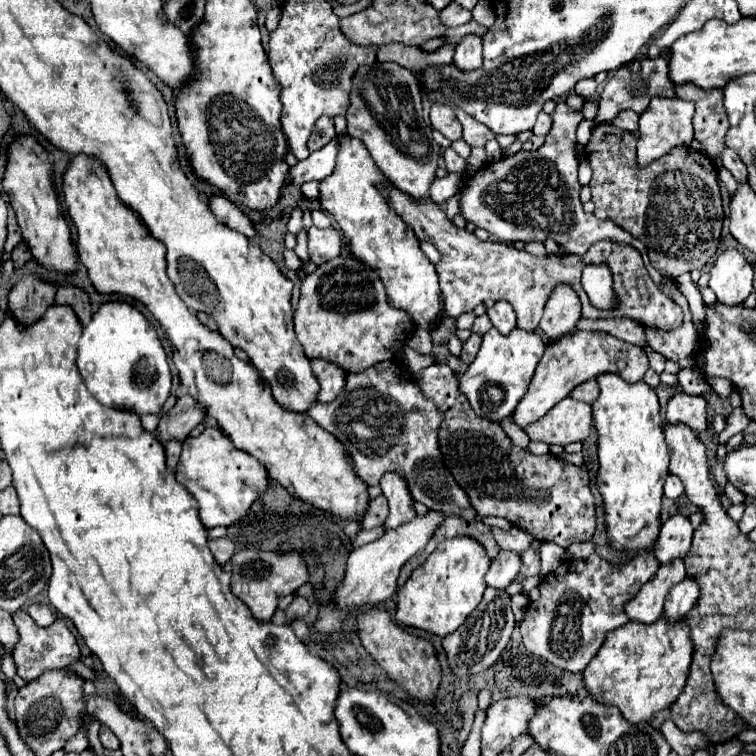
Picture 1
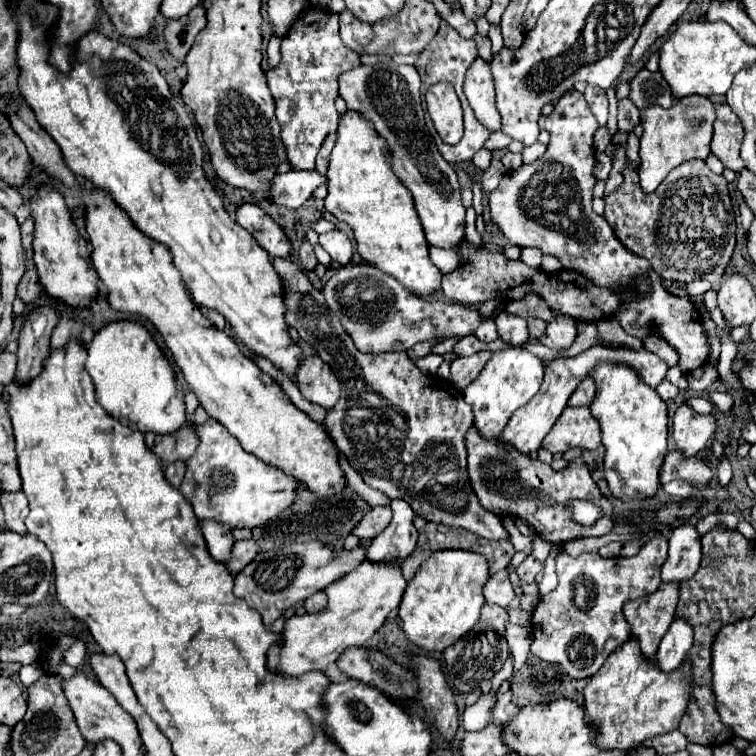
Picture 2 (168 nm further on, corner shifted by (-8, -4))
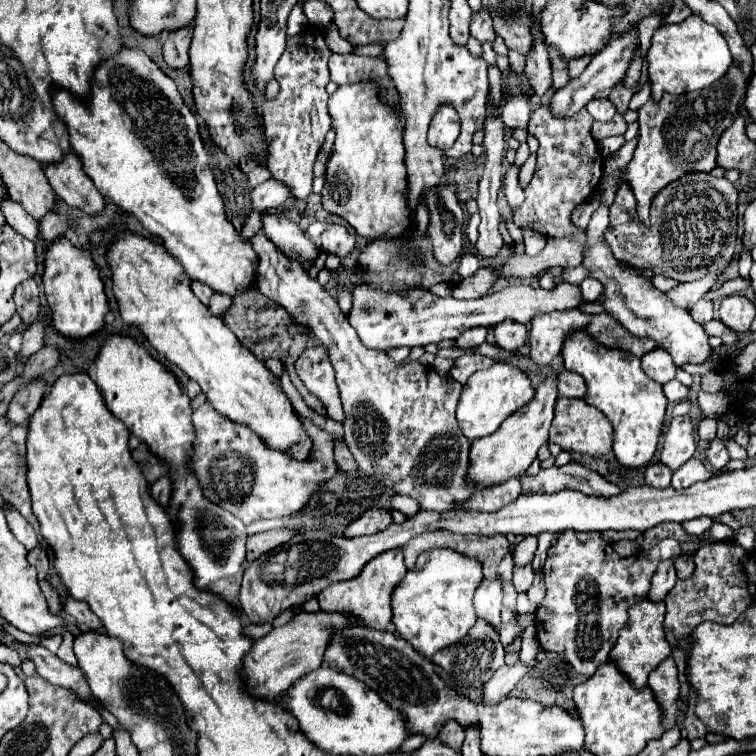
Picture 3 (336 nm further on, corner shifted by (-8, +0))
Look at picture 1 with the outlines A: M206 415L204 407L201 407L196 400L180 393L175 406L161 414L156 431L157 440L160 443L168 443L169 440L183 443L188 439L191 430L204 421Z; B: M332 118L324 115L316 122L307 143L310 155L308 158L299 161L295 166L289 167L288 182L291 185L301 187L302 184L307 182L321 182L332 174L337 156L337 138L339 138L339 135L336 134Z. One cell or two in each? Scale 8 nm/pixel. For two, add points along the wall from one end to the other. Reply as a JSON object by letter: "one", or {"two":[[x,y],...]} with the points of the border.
{"A":"one","B":{"two":[[336,134],[318,150],[310,153]]}}

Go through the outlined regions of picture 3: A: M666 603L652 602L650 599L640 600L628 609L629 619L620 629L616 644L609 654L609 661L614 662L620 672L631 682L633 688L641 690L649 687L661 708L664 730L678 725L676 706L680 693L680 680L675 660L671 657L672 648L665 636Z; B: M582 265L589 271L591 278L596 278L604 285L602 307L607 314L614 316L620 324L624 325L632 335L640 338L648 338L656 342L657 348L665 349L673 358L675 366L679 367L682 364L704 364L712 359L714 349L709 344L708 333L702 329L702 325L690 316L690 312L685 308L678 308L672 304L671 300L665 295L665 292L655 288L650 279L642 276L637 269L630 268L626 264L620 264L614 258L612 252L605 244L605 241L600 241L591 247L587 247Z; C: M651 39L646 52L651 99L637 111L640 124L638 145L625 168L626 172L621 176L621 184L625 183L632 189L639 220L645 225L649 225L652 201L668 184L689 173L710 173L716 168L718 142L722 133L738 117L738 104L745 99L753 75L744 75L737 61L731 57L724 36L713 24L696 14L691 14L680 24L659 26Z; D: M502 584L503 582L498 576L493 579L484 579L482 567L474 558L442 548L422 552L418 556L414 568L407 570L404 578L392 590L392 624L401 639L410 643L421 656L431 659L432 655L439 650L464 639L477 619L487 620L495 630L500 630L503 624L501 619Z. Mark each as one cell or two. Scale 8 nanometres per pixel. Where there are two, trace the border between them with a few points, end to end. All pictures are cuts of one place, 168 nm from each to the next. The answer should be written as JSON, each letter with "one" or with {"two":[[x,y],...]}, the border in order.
{"A":{"two":[[670,657],[666,657],[648,675],[648,686]]},"B":"one","C":{"two":[[734,60],[725,73],[709,86],[683,94],[667,93],[657,101],[650,99]]},"D":{"two":[[483,578],[474,590],[472,597],[472,605],[477,618]]}}

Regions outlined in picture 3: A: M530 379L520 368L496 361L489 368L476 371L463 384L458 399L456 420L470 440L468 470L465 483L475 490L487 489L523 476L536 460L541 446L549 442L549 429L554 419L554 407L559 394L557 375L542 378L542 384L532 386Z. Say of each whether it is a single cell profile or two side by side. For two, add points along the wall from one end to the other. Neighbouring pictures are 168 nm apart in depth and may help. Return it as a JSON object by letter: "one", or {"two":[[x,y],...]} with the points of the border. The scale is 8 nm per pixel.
{"A":{"two":[[536,386],[533,398],[514,411],[491,434],[477,437],[470,441]]}}

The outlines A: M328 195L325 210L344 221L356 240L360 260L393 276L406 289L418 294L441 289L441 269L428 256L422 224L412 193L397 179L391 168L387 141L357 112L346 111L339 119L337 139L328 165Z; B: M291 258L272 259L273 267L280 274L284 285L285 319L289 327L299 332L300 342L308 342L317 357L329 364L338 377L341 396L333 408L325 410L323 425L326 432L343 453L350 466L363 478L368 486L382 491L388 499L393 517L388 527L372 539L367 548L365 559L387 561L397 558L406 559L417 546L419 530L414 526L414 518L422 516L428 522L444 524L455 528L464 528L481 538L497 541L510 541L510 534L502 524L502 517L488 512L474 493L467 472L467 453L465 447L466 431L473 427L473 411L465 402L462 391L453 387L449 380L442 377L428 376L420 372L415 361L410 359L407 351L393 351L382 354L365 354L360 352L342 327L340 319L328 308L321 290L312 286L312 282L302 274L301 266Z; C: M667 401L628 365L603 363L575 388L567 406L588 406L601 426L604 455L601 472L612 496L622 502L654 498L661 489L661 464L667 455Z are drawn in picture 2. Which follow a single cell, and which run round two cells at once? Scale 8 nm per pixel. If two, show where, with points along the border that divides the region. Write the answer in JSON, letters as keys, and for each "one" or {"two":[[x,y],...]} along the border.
{"A":"one","B":{"two":[[391,500],[401,498],[417,514]]},"C":{"two":[[591,376],[595,385],[595,395],[589,406]]}}

